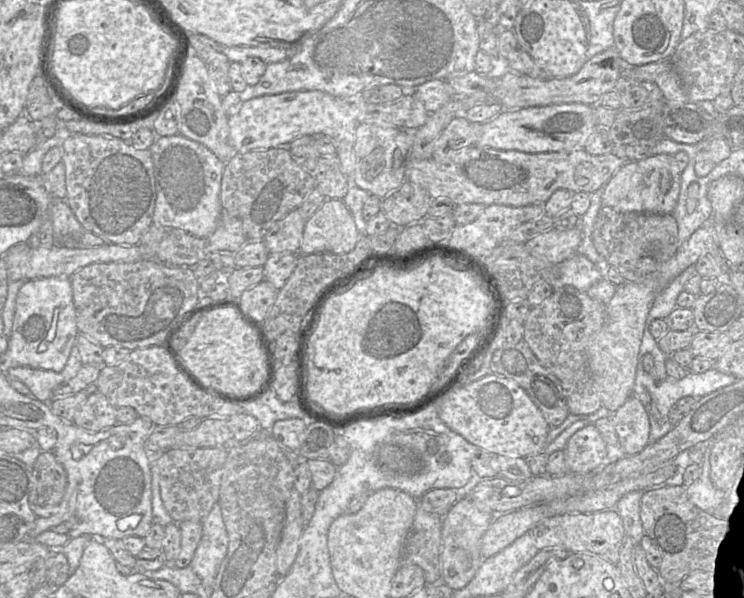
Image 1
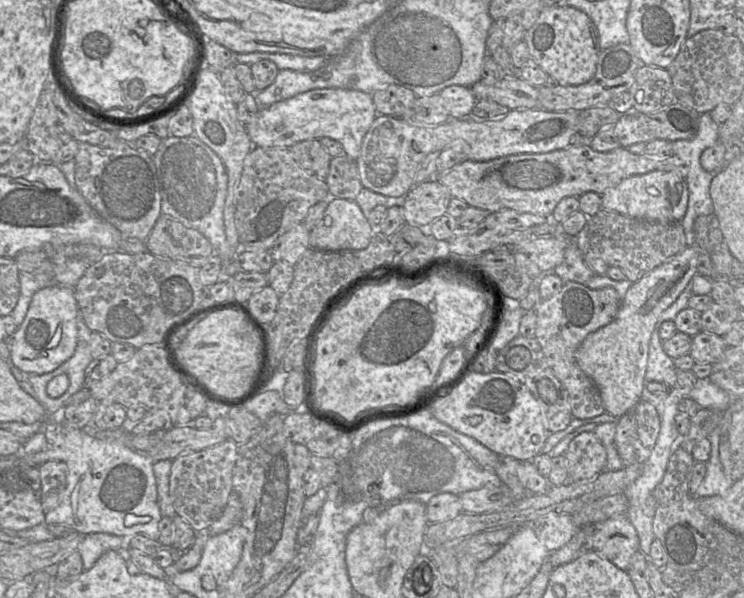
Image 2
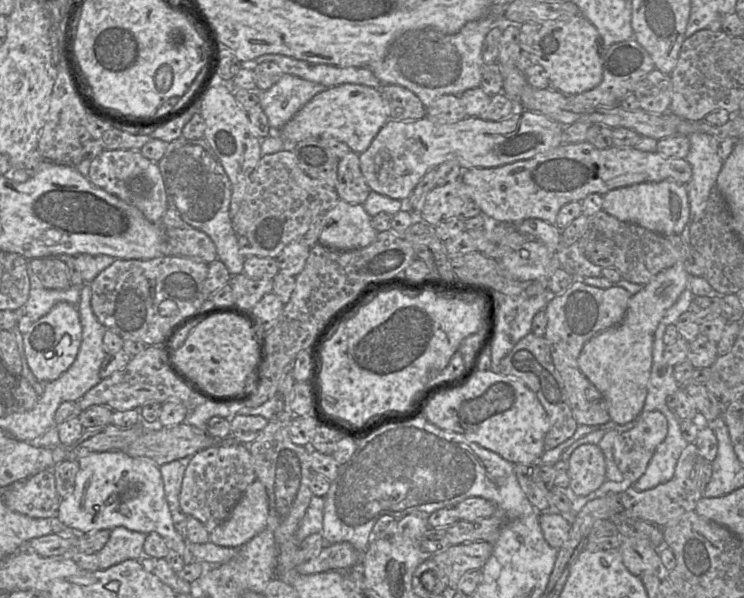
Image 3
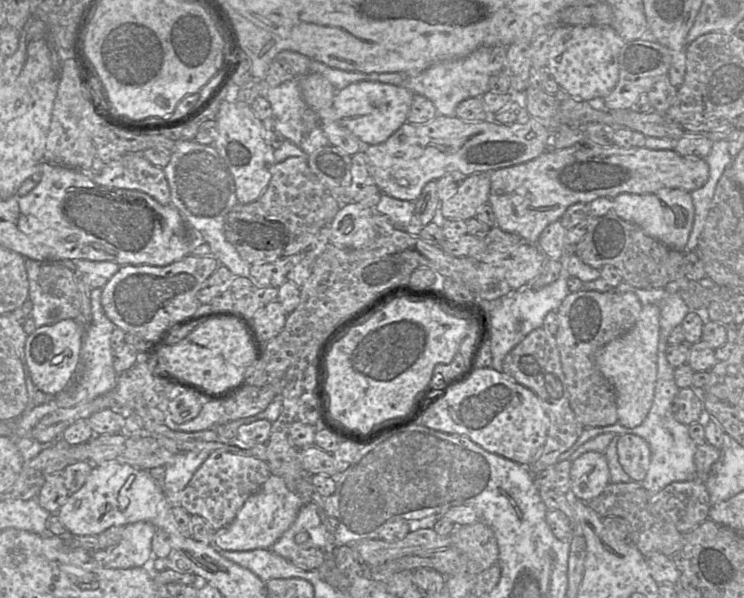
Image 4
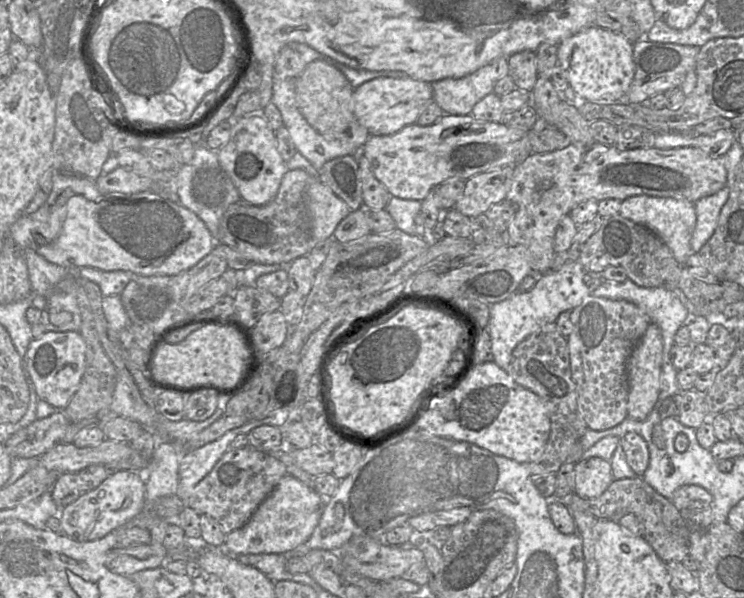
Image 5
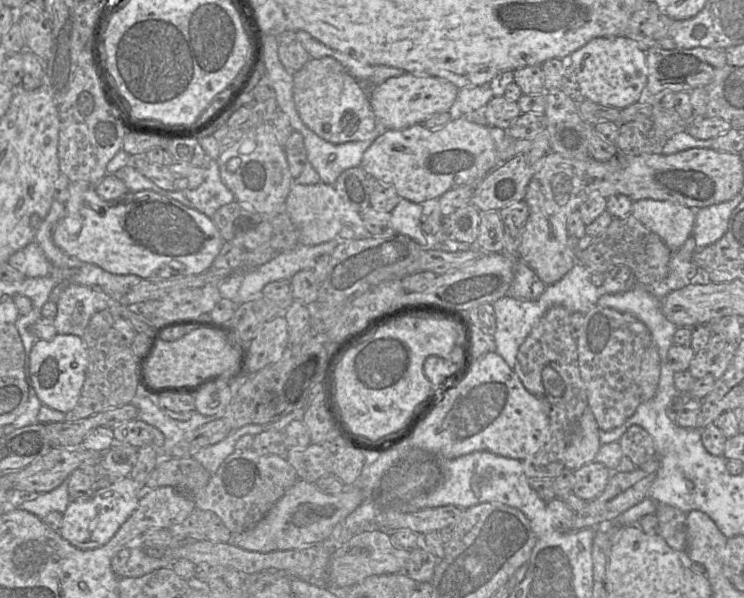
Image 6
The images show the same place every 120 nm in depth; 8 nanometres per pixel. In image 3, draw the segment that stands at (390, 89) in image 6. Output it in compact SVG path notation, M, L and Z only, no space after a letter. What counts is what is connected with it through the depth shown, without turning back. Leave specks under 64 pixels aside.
M341 84L317 94L276 134L288 144L296 144L308 138L322 140L333 137L346 143L351 151L361 154L368 149L389 119L389 107L379 89L361 84Z

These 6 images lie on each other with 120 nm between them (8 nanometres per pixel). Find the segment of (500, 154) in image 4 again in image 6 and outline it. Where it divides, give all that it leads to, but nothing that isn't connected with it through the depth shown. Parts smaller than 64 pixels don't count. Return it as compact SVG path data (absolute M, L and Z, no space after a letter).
M464 116L452 118L440 129L430 130L414 124L401 130L387 130L378 136L363 154L361 167L381 182L395 188L400 197L414 203L439 199L446 191L483 179L500 163L500 156L514 139L506 130L469 121Z

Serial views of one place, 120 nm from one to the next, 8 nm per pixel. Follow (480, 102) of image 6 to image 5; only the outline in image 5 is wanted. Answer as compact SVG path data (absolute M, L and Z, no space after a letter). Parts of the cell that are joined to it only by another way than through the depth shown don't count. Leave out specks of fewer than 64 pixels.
M491 63L462 78L435 81L433 100L448 115L469 115L473 107L494 91L495 74Z

